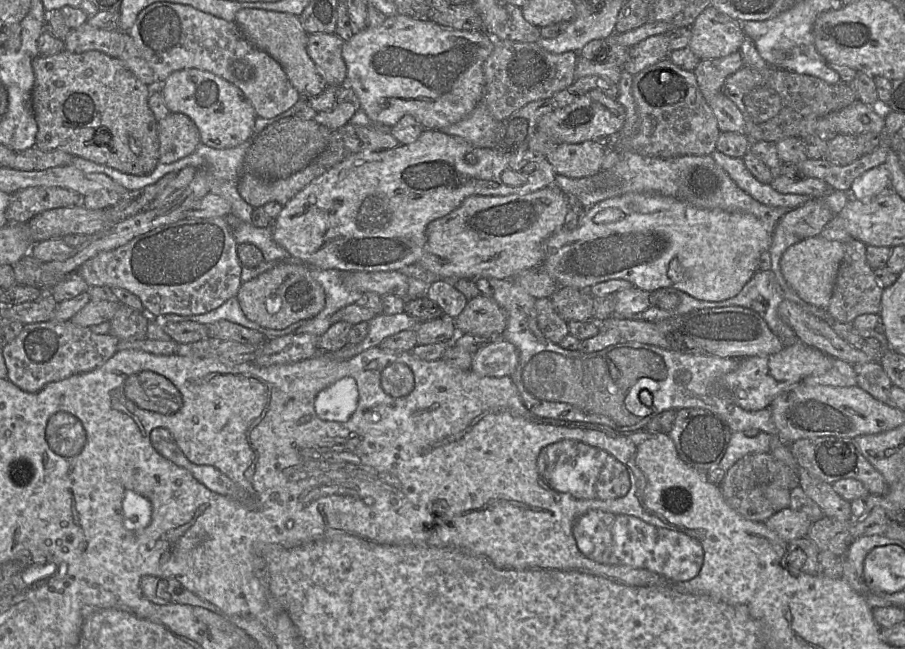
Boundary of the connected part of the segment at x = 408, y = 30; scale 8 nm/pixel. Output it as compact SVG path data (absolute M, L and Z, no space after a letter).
M407 15L389 16L381 26L366 27L344 41L347 74L343 86L354 91L373 123L393 127L404 115L411 115L424 130L442 131L467 117L480 103L483 64L494 44L495 39L485 32L454 30Z

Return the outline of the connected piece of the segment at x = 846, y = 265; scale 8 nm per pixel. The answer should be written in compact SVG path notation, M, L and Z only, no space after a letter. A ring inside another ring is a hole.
M858 240L844 244L844 257L839 266L832 298L827 308L835 320L852 324L856 317L864 314L879 314L883 288L876 282L874 270L866 260L866 245Z

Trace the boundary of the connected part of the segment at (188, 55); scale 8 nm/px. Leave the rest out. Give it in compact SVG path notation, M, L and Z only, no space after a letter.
M160 1L138 14L128 34L156 74L158 86L177 70L207 70L239 88L252 104L257 117L265 119L287 111L301 97L281 65L252 45L235 21L226 21L190 5Z

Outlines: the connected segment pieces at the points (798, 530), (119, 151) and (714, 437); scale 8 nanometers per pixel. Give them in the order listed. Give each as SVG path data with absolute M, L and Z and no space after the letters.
M784 508L765 520L764 524L785 542L806 536L812 521L803 513Z
M62 50L53 55L38 55L32 61L34 71L34 86L32 90L32 107L37 123L35 147L42 151L63 151L74 157L81 157L98 164L106 165L120 172L132 175L151 173L159 163L159 139L157 120L148 106L148 98L152 88L138 79L119 57L112 57L98 50L73 53Z
M682 408L677 410L669 436L673 440L679 457L689 466L708 473L723 458L731 436L728 423L718 414L700 408Z

